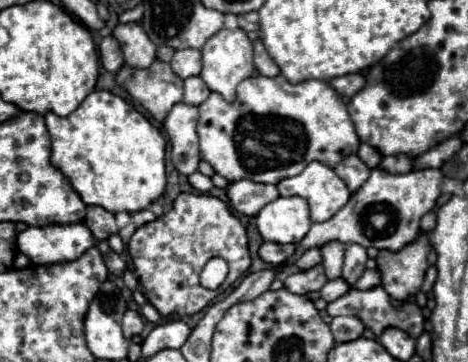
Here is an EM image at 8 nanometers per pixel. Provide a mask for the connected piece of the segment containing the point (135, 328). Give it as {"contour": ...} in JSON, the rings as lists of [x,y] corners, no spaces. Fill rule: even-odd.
{"contour":[[[127,311],[125,317],[123,317],[121,327],[123,327],[123,335],[127,339],[131,339],[131,337],[135,337],[135,335],[139,335],[143,331],[143,319],[141,319],[141,315],[137,311]]]}

